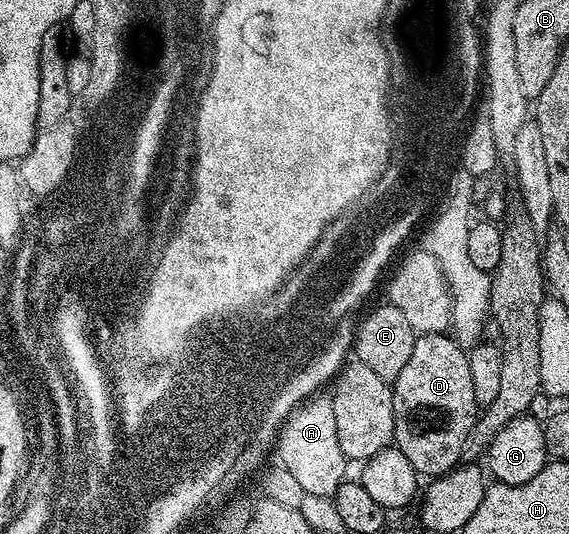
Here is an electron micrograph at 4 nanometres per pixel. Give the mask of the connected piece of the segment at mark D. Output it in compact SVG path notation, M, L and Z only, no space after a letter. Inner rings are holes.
M420 333L416 336L415 342L413 343L413 352L410 353L409 359L405 362L405 367L401 367L401 375L397 375L394 379L393 415L395 416L395 439L393 445L394 448L403 452L405 459L409 459L409 463L413 463L416 473L422 475L424 478L434 479L444 473L448 473L450 469L454 469L460 464L461 458L464 456L463 448L475 426L477 406L475 396L473 395L473 378L469 371L469 359L467 355L468 350L460 345L454 336L448 335L447 333Z

